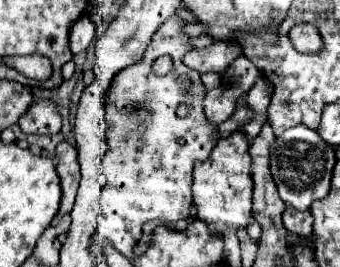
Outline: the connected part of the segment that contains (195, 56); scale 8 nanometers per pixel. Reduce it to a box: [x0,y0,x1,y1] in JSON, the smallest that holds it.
[182,43,242,73]

